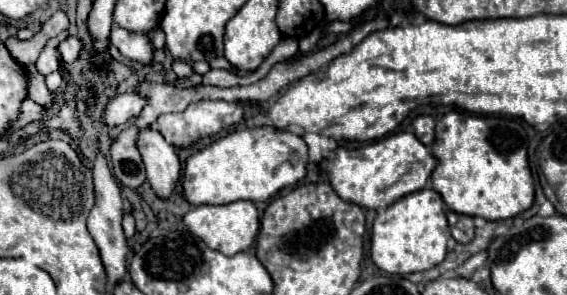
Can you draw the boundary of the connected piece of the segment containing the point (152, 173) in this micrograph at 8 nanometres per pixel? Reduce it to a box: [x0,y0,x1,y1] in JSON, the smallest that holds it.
[139,126,181,198]

